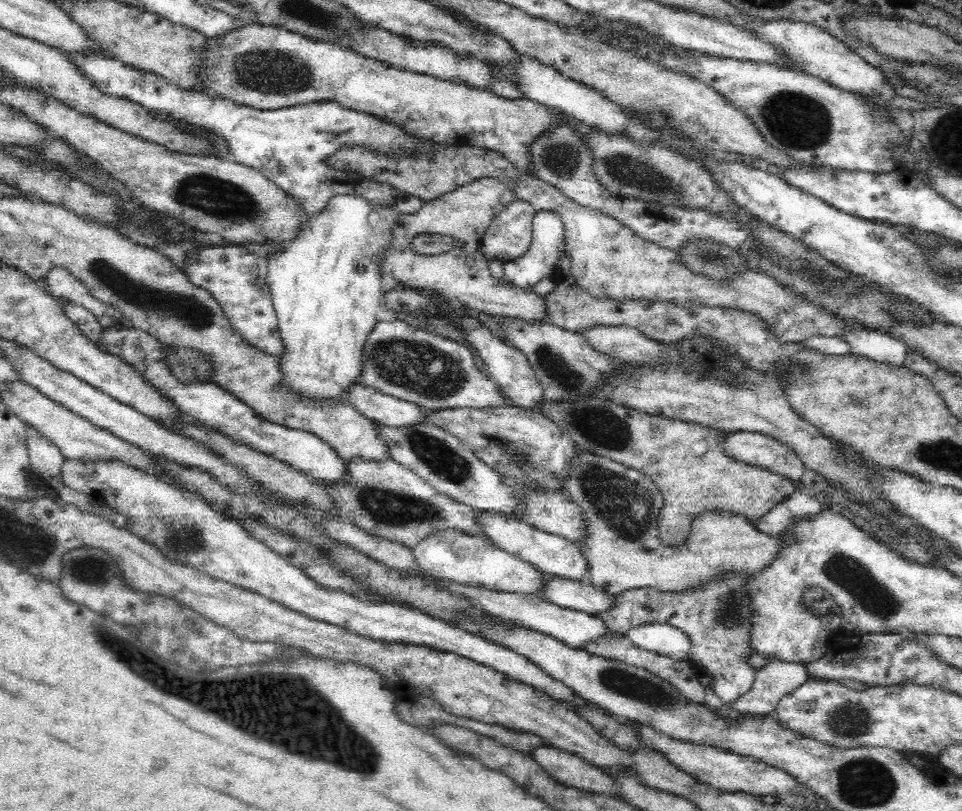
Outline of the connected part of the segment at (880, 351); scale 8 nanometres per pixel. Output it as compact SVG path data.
M845 329L841 338L849 345L850 354L895 366L906 366L909 348L886 332Z

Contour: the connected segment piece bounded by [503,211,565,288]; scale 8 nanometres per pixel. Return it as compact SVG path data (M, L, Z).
M550 211L535 212L533 218L532 241L528 244L528 250L516 260L503 264L506 278L511 280L517 288L534 287L540 279L552 277L558 270L558 260L565 248L565 233L562 221L558 213Z

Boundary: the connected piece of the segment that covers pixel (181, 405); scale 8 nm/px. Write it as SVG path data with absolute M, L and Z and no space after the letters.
M134 327L106 328L101 336L101 345L107 353L114 354L126 364L132 365L157 392L169 399L181 414L196 420L207 429L218 431L235 443L271 455L275 460L286 463L313 480L326 482L329 486L346 478L345 461L324 440L314 434L262 419L244 401L237 399L230 391L220 388L214 382L180 382L166 364L162 344L147 332Z

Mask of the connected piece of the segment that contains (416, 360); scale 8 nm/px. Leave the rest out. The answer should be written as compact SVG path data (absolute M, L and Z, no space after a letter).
M382 315L372 332L368 334L367 340L364 340L363 352L365 365L359 377L362 384L376 388L386 395L417 404L423 409L477 408L477 410L482 410L488 406L492 406L492 408L504 406L507 402L504 396L500 395L501 392L496 390L497 384L488 380L488 376L476 368L472 354L466 346L460 346L459 343L452 342L451 339L416 329L400 318L391 320L388 316Z

